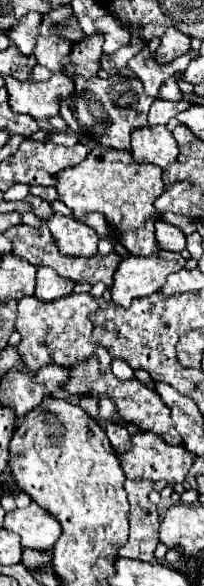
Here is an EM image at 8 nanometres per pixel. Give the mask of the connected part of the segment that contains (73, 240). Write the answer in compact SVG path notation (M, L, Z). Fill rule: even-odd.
M59 213L47 221L47 227L51 229L51 235L63 255L91 257L97 253L99 235L93 227Z

